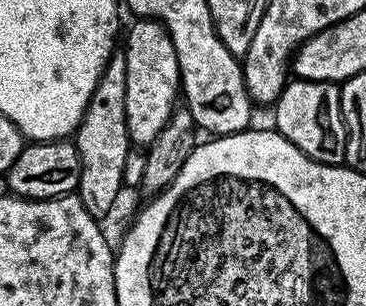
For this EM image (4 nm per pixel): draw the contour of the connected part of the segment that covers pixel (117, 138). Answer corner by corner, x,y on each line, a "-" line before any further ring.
115,51
96,83
96,91
92,91
92,99
88,99
82,122
72,137
82,164
76,195
84,203
88,215
99,219
105,219
113,211
118,196
124,192
124,163
127,162
132,150
132,142
128,135
128,119
124,111
124,98
127,92
126,54

